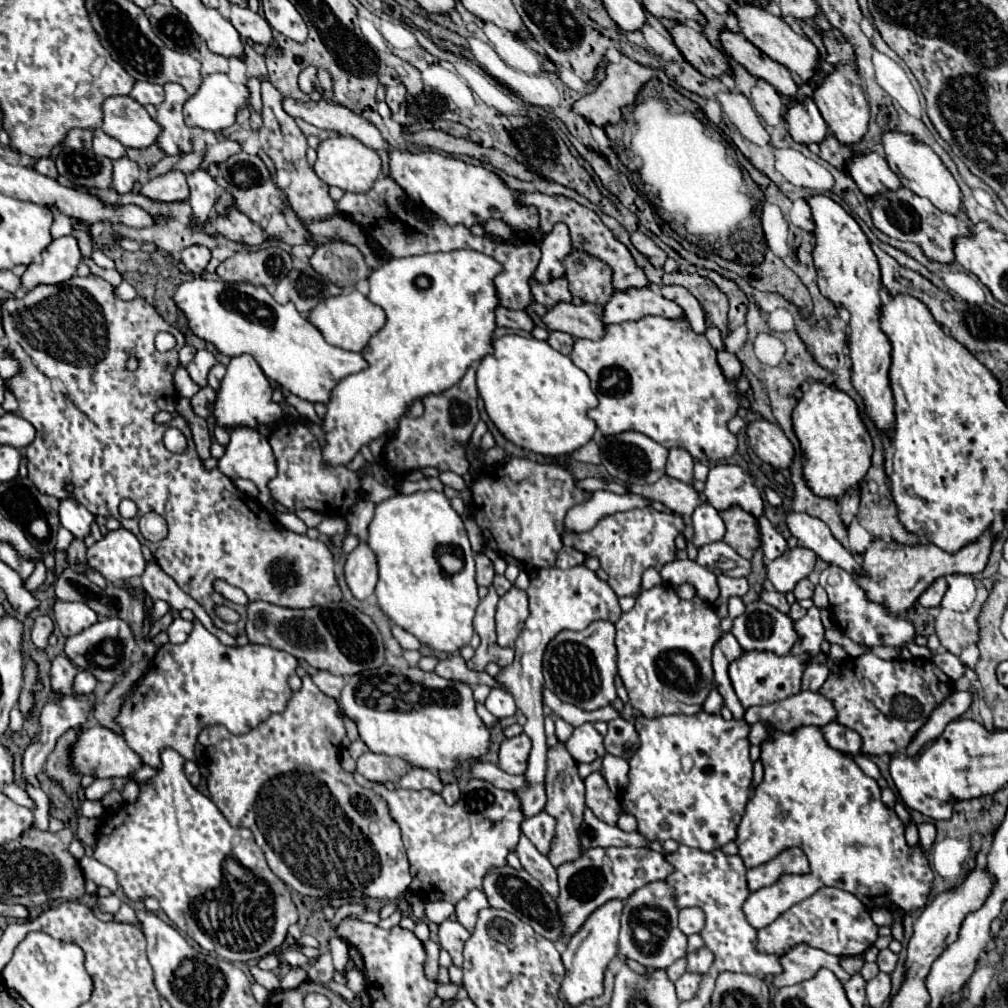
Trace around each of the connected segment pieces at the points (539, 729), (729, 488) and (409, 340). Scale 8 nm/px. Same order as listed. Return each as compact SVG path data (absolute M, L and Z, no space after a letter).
M573 566L567 570L561 568L541 568L531 574L531 584L527 588L529 596L529 616L525 626L515 642L515 660L501 668L495 680L515 698L517 708L525 714L525 734L529 736L533 748L527 760L527 768L523 772L527 786L521 790L513 790L519 798L519 808L523 818L531 818L541 812L547 804L545 796L545 768L547 768L547 744L543 732L543 674L541 674L541 660L545 646L553 640L561 630L583 630L595 620L609 620L617 622L621 616L621 608L617 602L615 592L609 588L607 582L599 580L593 570L585 566Z
M719 464L711 468L703 494L715 510L725 510L733 504L739 504L755 518L763 514L763 496L751 476L745 474L739 466Z
M473 250L391 258L371 272L367 298L385 310L387 322L361 352L369 368L339 380L325 404L327 412L321 418L325 446L321 452L327 466L347 466L361 446L395 432L399 428L399 418L415 400L423 400L429 394L441 394L455 386L473 362L493 352L491 340L495 330L495 308L499 304L493 288L493 276L497 276L497 272L501 272L501 264L497 264L491 256Z

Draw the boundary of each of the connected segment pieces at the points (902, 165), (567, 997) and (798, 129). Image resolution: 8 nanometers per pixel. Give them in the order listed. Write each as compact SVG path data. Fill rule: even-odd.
M887 132L883 136L883 146L885 146L885 158L889 162L889 168L897 174L897 178L901 180L901 184L905 188L909 188L917 196L927 198L941 212L947 212L947 214L963 212L961 190L959 190L955 178L951 176L951 172L943 166L943 162L939 160L939 156L927 144L917 142L917 140L913 142L913 138L907 136L907 134Z
M609 900L597 912L589 916L589 920L581 926L581 930L567 942L561 958L565 964L565 980L561 984L561 996L571 1006L579 1006L583 1000L595 998L603 994L603 972L607 964L617 956L617 936L619 936L619 916L623 910L621 900Z
M813 100L809 102L795 102L787 112L787 126L789 134L797 144L809 146L809 144L821 144L827 138L827 124L817 110L817 104Z

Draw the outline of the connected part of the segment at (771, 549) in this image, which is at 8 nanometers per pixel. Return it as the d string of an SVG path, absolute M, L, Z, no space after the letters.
M765 514L759 518L759 540L765 562L779 558L787 550L787 540L773 528L773 524L767 520Z

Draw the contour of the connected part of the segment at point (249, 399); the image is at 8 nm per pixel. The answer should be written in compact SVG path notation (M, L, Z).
M249 354L231 358L231 362L227 364L227 372L215 394L217 396L213 402L213 418L215 418L215 424L221 428L235 430L235 428L245 426L245 428L257 430L259 424L275 428L277 422L281 422L281 418L283 418L281 406L271 400L273 388L271 388L267 376L261 372L261 368L257 368L257 362Z

